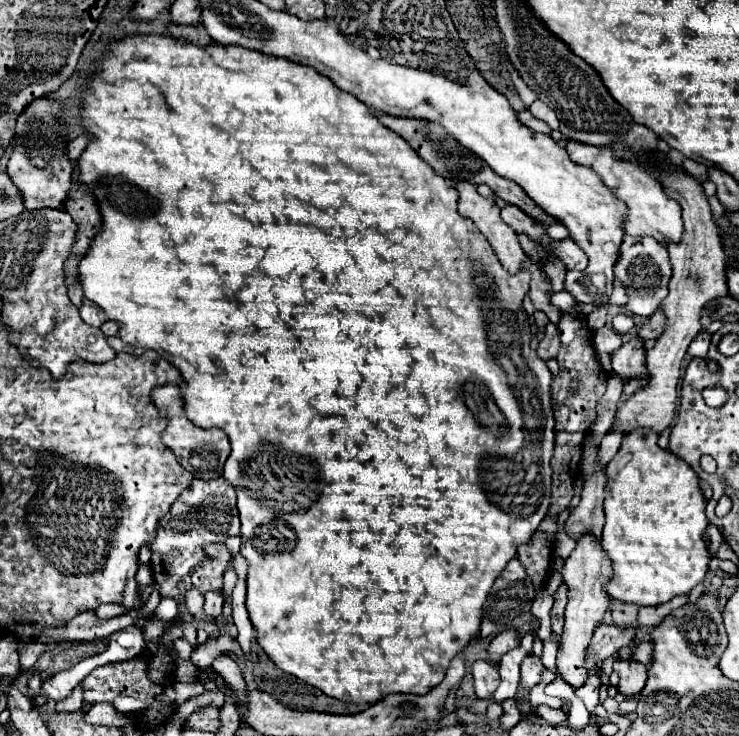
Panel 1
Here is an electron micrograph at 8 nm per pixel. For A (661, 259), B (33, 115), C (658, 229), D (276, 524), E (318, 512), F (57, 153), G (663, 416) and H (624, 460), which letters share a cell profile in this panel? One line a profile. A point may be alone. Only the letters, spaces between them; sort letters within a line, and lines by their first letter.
A
B F
C
D E
G
H

